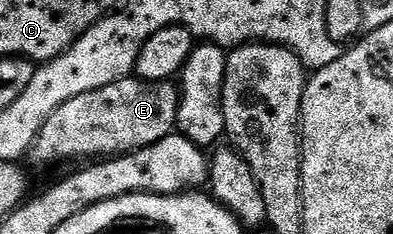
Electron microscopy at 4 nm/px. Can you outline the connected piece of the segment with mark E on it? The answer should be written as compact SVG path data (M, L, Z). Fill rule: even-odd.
M128 77L113 85L105 85L105 89L97 89L93 93L81 93L81 97L73 97L73 101L65 101L61 109L53 109L49 121L45 121L45 125L41 125L41 133L37 133L35 143L29 152L29 160L31 159L35 167L51 167L54 163L65 162L66 159L91 161L96 157L128 155L130 151L152 147L166 135L172 134L177 127L178 112L179 89L174 82L146 83L138 77Z

